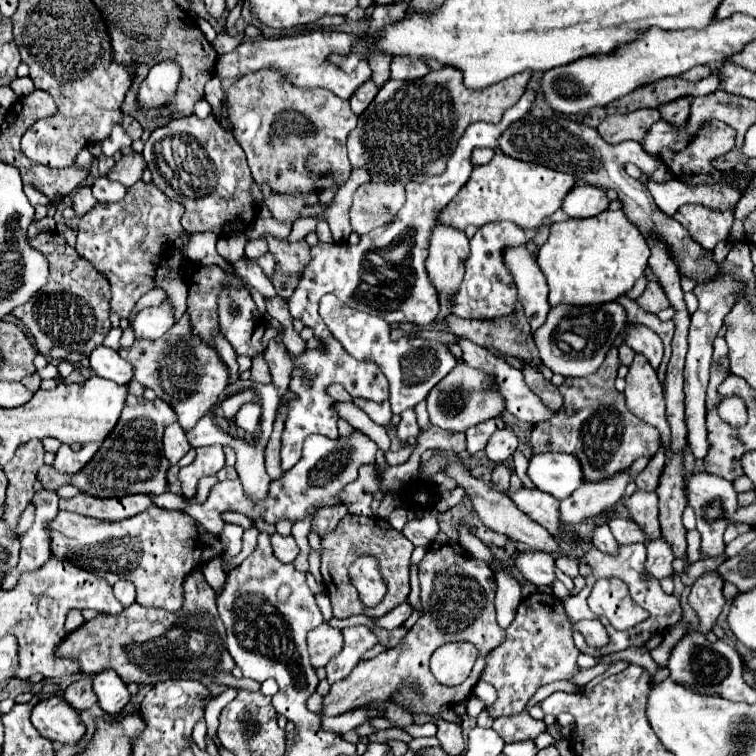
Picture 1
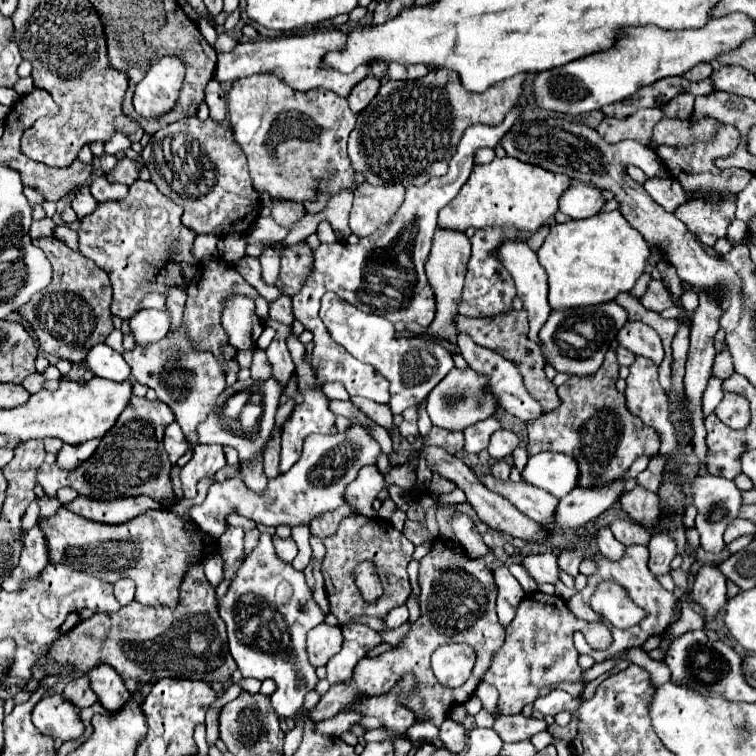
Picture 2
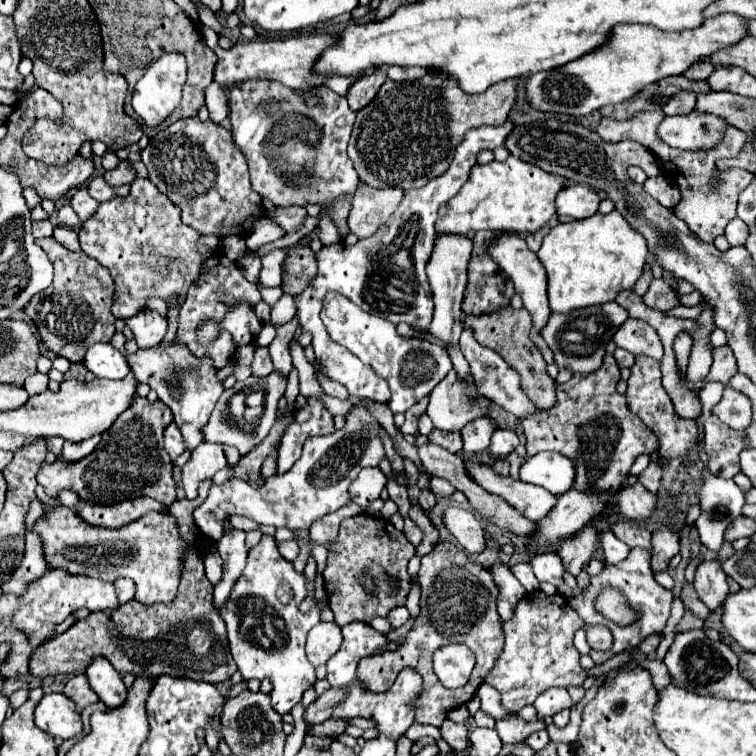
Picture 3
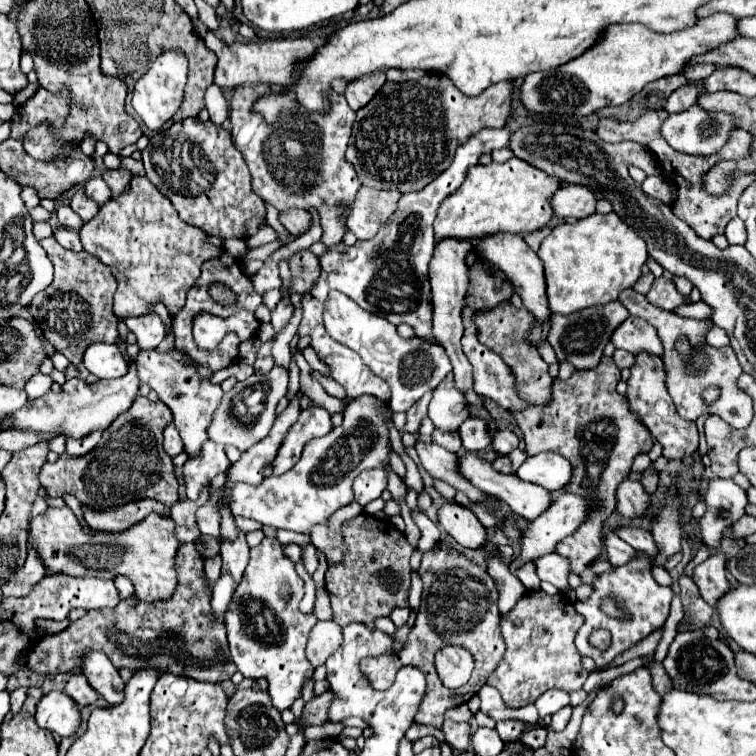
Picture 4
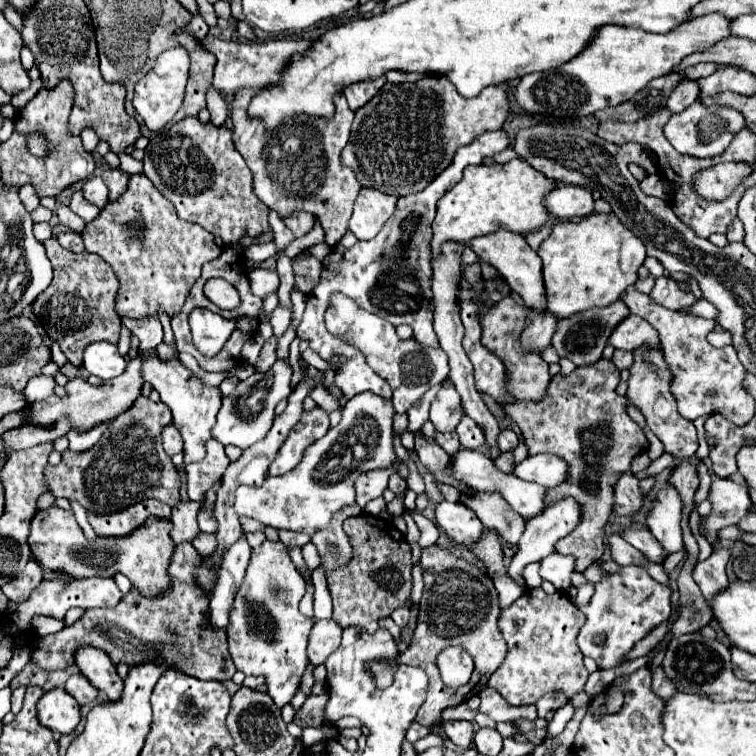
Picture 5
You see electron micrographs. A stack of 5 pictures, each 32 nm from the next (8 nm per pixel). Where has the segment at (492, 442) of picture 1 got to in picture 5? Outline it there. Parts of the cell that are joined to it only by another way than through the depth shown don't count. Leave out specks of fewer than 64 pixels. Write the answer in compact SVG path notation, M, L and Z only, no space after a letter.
M506 428L506 430L502 430L502 432L498 434L498 448L500 448L500 452L514 450L516 446L518 446L518 436L516 436L514 430Z

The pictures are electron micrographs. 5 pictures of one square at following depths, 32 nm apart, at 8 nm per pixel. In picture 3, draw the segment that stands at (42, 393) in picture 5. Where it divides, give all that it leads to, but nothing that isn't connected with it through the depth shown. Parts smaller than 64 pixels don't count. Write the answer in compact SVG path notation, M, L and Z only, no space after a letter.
M40 372L29 376L24 382L24 389L28 392L29 396L35 396L48 389L49 378L47 375Z

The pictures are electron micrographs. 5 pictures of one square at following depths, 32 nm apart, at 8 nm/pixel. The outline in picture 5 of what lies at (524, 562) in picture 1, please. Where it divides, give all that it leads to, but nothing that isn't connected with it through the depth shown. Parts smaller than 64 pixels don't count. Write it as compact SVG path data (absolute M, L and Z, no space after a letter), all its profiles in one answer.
M554 552L540 560L540 576L542 580L550 580L556 586L556 590L566 592L570 588L570 576L574 574L572 564L574 560L570 556Z

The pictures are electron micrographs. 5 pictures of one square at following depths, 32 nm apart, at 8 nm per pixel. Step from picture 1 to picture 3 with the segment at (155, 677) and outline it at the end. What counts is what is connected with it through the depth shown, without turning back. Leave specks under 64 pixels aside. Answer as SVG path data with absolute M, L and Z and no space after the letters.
M188 552L178 596L172 604L144 606L138 600L130 600L112 610L110 616L108 612L92 612L44 644L44 648L36 652L30 672L38 678L46 678L48 674L84 674L88 664L92 664L96 656L102 656L120 674L150 676L152 680L164 674L210 684L230 680L236 672L236 662L228 652L226 624L214 608L212 592L214 588L204 576L202 556Z

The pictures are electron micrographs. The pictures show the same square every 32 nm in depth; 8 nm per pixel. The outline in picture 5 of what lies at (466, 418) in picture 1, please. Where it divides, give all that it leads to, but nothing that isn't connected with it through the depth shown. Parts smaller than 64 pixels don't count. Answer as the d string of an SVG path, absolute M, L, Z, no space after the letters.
M446 378L442 382L436 398L432 400L430 420L436 426L436 430L440 430L440 432L454 432L462 418L464 418L464 410L462 410L460 394L456 392L450 378Z

